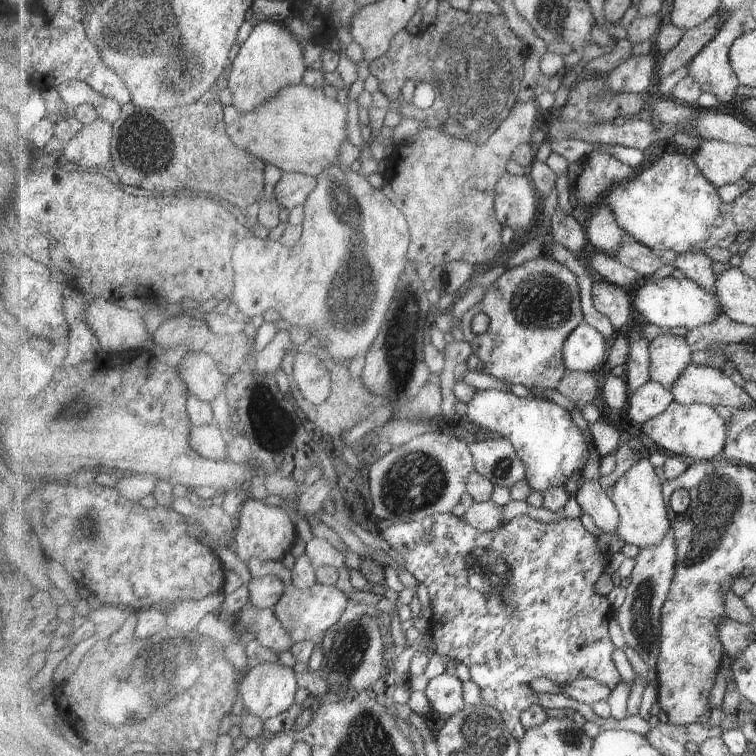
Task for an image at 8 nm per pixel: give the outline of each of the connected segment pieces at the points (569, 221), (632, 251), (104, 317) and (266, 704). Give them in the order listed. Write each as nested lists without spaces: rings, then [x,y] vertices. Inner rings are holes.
[[[558,209],[551,220],[553,220],[553,234],[559,240],[559,244],[565,244],[571,253],[585,250],[585,246],[590,240],[587,238],[585,227],[581,226],[581,222],[577,218]]]
[[[625,234],[623,248],[619,248],[619,252],[614,256],[621,264],[639,272],[645,278],[653,276],[659,268],[663,268],[663,265],[666,264],[663,262],[663,258],[659,258],[660,253],[641,244],[628,234]]]
[[[97,298],[89,302],[84,324],[103,352],[137,350],[149,338],[144,315],[121,308],[114,301]]]
[[[262,662],[248,669],[241,681],[242,707],[263,722],[288,711],[299,688],[294,667]]]

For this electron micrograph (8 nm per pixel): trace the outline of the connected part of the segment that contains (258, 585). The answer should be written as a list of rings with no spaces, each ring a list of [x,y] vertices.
[[[265,575],[260,579],[251,578],[247,584],[249,590],[248,602],[257,608],[273,608],[281,600],[286,584],[279,576]]]

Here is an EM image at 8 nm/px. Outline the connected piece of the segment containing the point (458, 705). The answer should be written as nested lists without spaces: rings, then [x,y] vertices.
[[[447,672],[428,680],[424,691],[431,701],[433,715],[444,719],[455,716],[467,705],[464,697],[464,682],[456,675]]]

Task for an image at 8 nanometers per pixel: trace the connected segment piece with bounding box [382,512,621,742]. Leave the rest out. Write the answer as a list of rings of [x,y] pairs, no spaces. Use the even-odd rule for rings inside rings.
[[[449,512],[435,514],[435,516],[429,516],[421,521],[391,525],[382,535],[385,536],[385,544],[403,556],[406,570],[414,576],[417,582],[421,582],[428,589],[432,610],[428,633],[436,644],[435,651],[448,659],[455,659],[457,662],[464,663],[469,668],[470,678],[481,688],[483,704],[492,706],[502,714],[509,732],[513,736],[517,736],[519,742],[526,735],[525,726],[521,724],[521,712],[536,703],[537,694],[531,688],[531,682],[534,678],[543,676],[559,685],[571,684],[577,678],[594,678],[613,689],[621,683],[621,674],[613,662],[615,646],[611,642],[611,636],[609,636],[609,622],[613,617],[613,604],[607,595],[599,595],[595,592],[595,582],[599,580],[602,574],[605,574],[603,570],[605,570],[605,560],[608,556],[603,555],[599,544],[597,544],[597,537],[583,526],[580,518],[545,524],[536,518],[531,518],[531,516],[517,516],[511,522],[504,523],[499,530],[483,532],[471,526],[464,516],[457,516],[457,514]],[[425,536],[431,536],[431,542],[427,542]]]

